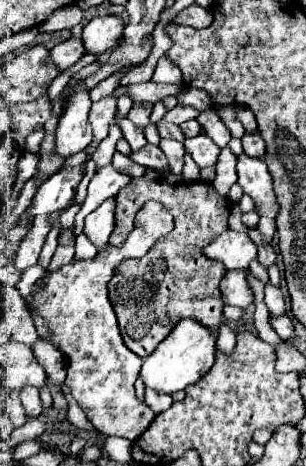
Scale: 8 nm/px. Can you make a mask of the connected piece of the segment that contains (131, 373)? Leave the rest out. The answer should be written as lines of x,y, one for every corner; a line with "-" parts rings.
149,201
137,213
134,229
128,235
123,248
107,246
107,250
97,254
97,258
93,258
93,260
73,260
71,264
63,266
61,270
49,274
45,286
35,286
33,304
37,308
37,314
41,314
47,320
49,328
53,330
53,336
49,340
57,342
57,348
67,358
67,380
65,380
65,384
71,388
75,400
79,402
79,406
87,414
89,422
105,436
123,436
123,438
135,442
147,430
151,420
155,418
153,410
149,410
147,404
143,404
135,394
133,384
135,384
135,380
139,376
143,360
123,344
115,312
113,312
111,302
107,298
107,282
113,278
113,270
117,268
117,264
121,260
125,260
125,258
141,258
145,252
149,252
149,248
161,236
169,234
171,230
173,230
173,217
168,210
159,202

